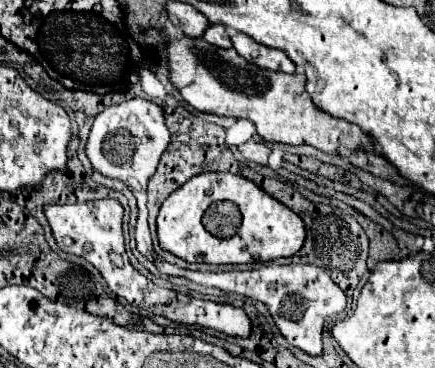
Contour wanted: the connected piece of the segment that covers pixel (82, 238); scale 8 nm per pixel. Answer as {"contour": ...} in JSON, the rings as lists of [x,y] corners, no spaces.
{"contour":[[[105,198],[88,202],[77,202],[69,205],[48,205],[44,208],[49,226],[53,230],[53,238],[57,246],[69,254],[69,250],[79,256],[78,250],[83,250],[81,256],[91,263],[103,276],[107,282],[109,290],[115,296],[125,298],[129,304],[145,308],[157,316],[165,316],[173,322],[181,324],[197,324],[205,328],[213,328],[219,332],[225,332],[229,336],[241,336],[247,338],[251,334],[251,322],[243,314],[241,308],[236,308],[228,304],[220,304],[210,300],[197,300],[197,298],[187,298],[179,292],[165,290],[159,286],[153,286],[147,282],[145,276],[141,276],[127,258],[125,246],[123,246],[123,232],[121,232],[121,218],[123,218],[123,206],[113,199]]]}

